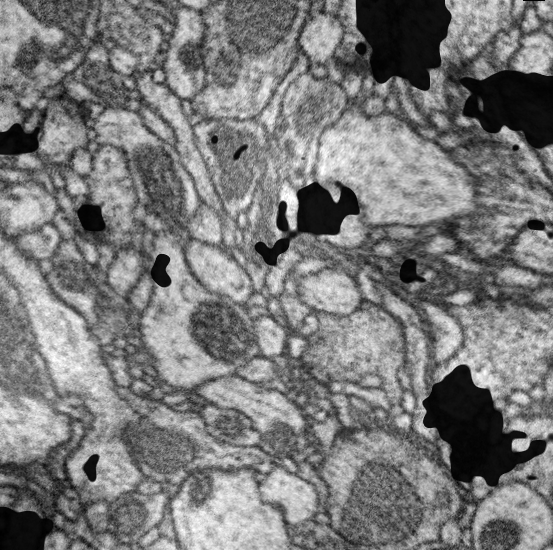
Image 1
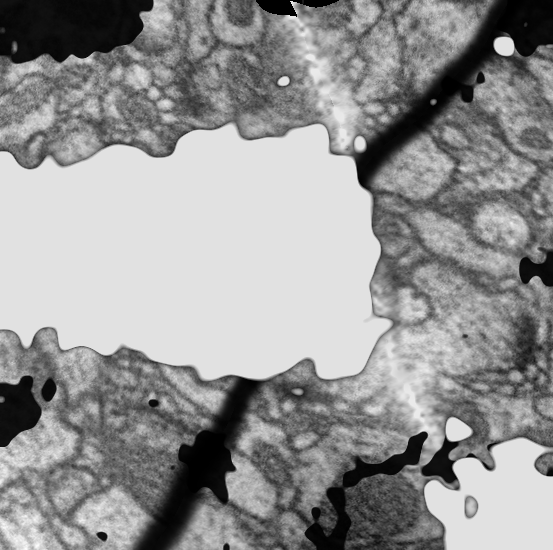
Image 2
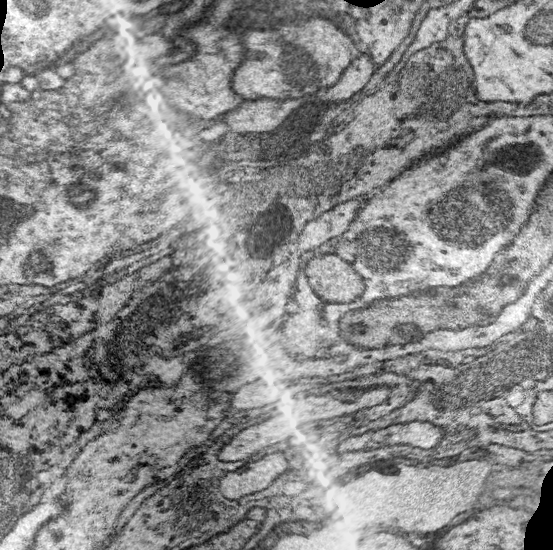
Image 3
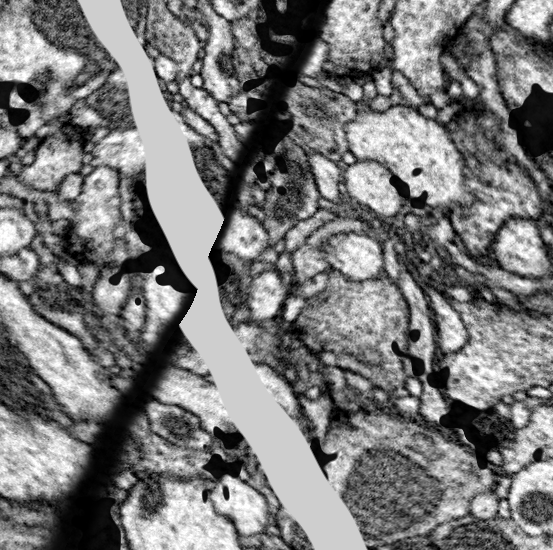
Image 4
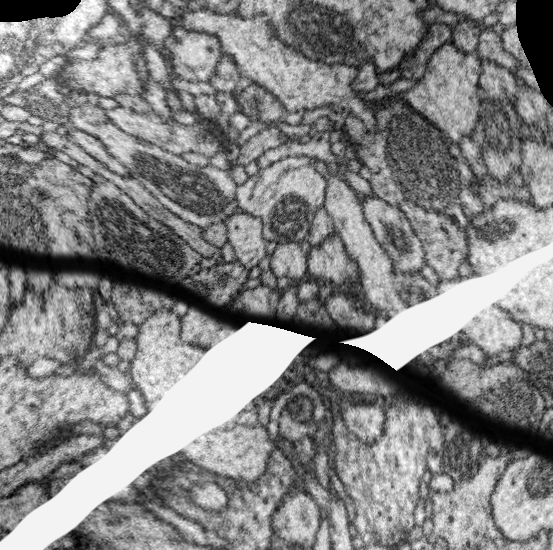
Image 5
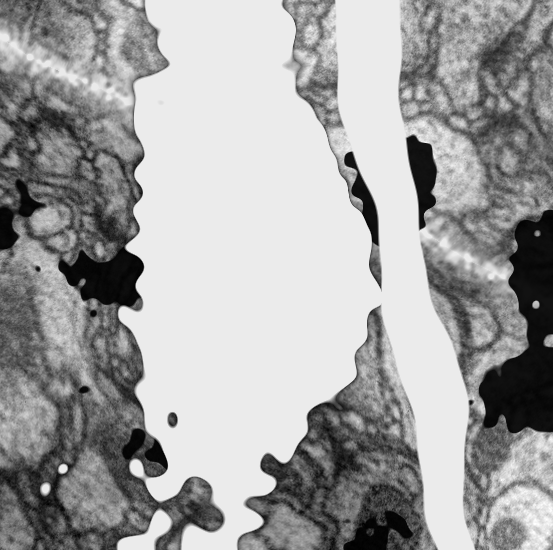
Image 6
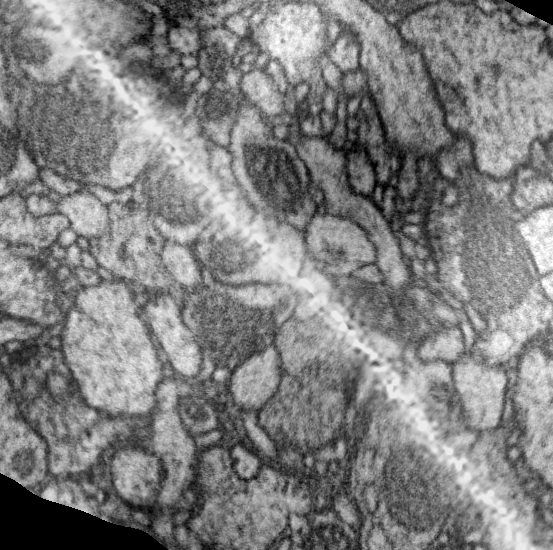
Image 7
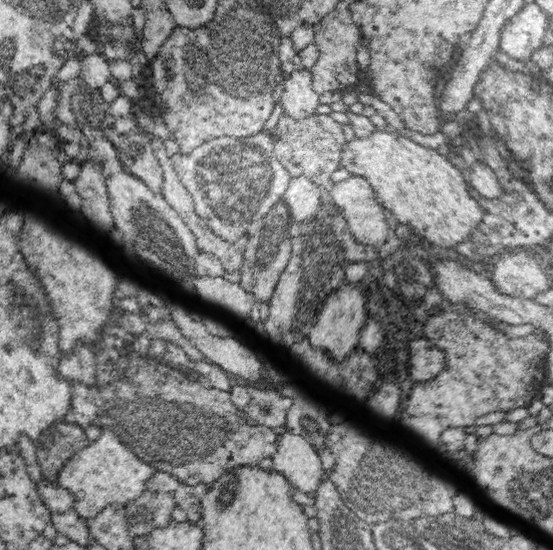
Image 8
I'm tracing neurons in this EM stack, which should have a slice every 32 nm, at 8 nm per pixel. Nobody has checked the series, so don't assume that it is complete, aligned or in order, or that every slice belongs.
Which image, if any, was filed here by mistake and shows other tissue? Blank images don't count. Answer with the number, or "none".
3

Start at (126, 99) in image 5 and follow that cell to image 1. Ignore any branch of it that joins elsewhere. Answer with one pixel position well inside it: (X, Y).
(81, 161)

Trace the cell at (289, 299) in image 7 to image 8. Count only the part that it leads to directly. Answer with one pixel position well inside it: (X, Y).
(319, 259)

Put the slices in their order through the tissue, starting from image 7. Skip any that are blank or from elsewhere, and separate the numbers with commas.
7, 2, 8, 5, 6, 4, 1

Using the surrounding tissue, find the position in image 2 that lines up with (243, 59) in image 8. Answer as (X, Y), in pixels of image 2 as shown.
(300, 81)

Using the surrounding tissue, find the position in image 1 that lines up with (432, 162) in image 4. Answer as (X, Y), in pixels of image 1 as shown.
(423, 184)

